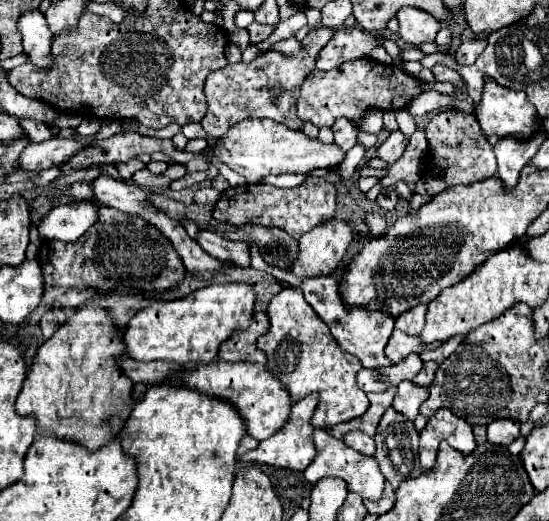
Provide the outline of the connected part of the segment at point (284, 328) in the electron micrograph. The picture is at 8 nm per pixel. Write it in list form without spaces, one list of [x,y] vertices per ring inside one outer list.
[[[294,286],[282,288],[270,300],[266,314],[270,320],[270,328],[258,338],[256,346],[266,352],[268,370],[286,386],[294,402],[302,400],[310,392],[320,394],[320,402],[312,418],[314,428],[326,428],[362,416],[368,410],[370,402],[366,398],[366,392],[356,382],[356,374],[362,370],[360,360],[338,346],[328,326],[304,300],[302,290]]]

